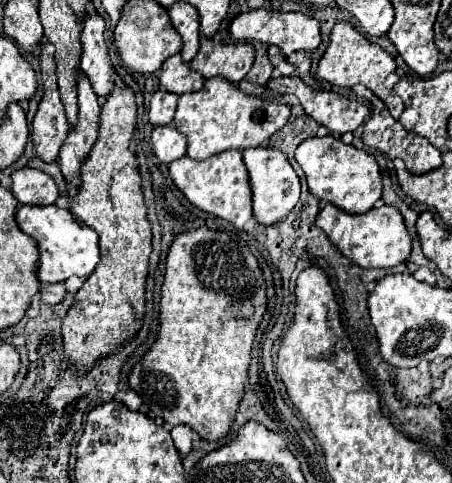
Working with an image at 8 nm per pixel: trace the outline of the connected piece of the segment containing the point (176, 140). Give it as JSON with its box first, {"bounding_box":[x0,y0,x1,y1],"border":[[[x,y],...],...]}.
{"bounding_box":[152,125,186,163],"border":[[[172,125],[154,127],[152,145],[160,163],[172,163],[186,155],[186,137],[178,133]]]}

